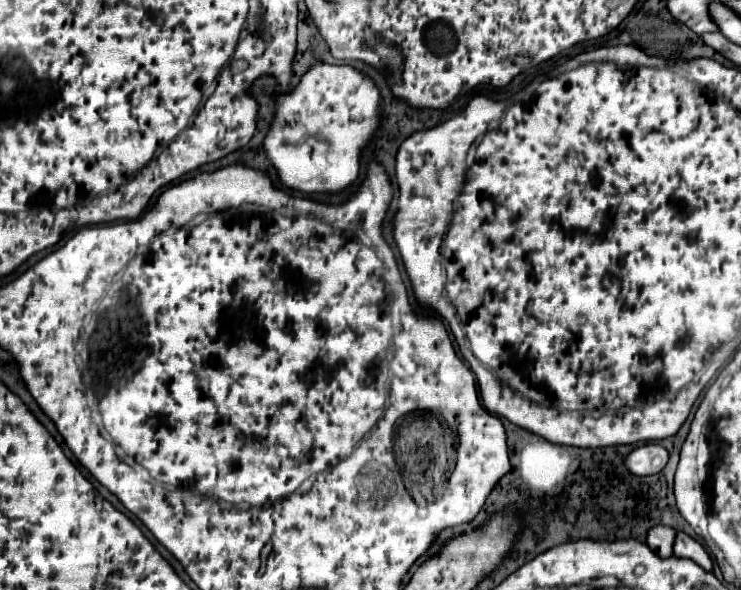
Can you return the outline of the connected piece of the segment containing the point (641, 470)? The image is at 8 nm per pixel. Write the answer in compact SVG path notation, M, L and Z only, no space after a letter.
M643 444L629 452L625 458L625 468L635 476L651 476L665 468L667 464L667 450L659 444Z

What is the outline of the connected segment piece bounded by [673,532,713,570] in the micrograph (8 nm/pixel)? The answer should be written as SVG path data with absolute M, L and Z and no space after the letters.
M677 532L673 552L675 552L675 556L679 556L679 558L695 560L703 570L711 570L711 566L713 566L711 558L709 558L709 554L703 550L703 546L701 546L697 540L693 540L691 536L687 536L685 532Z

